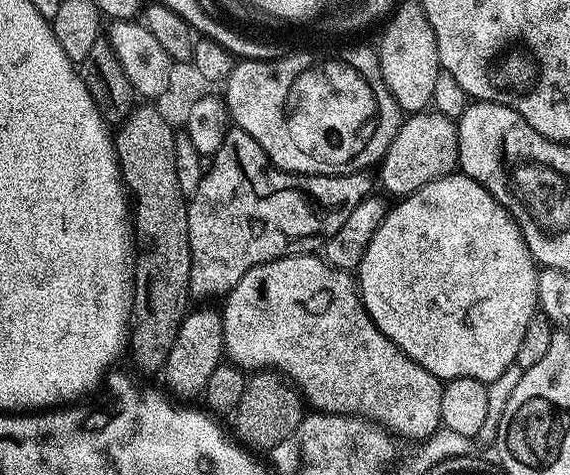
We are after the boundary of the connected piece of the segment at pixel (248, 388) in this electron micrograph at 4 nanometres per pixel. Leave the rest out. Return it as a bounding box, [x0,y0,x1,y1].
[231,371,303,453]

